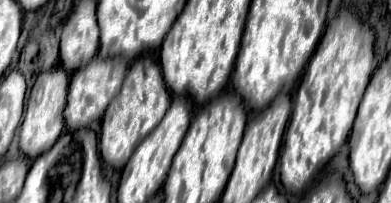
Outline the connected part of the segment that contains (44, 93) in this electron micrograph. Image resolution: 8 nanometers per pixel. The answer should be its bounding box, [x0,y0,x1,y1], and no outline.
[19,67,69,159]

